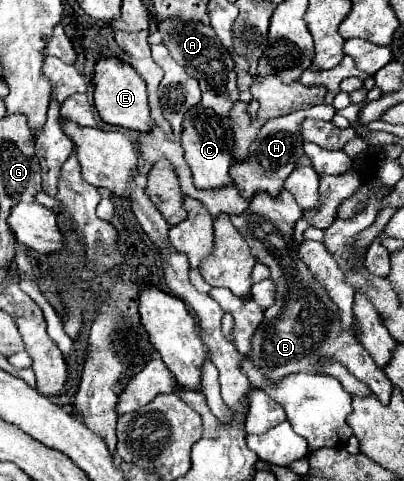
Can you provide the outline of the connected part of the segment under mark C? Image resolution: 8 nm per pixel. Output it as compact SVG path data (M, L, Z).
M202 105L190 109L188 115L184 115L184 133L180 135L180 143L184 147L184 157L192 169L192 179L196 189L208 191L232 185L230 167L234 161L232 155L234 135L232 135L232 121L228 117L220 117Z

